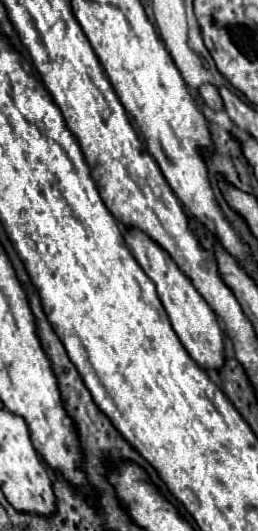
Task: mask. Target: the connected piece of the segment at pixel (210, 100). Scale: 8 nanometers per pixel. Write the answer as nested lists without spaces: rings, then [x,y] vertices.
[[[202,84],[202,86],[198,88],[198,92],[200,92],[200,96],[202,96],[202,100],[204,100],[204,104],[206,104],[208,108],[216,108],[216,104],[218,104],[218,110],[222,110],[222,98],[220,98],[216,86],[212,86],[212,84]]]

